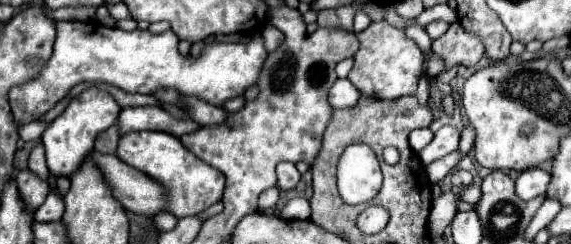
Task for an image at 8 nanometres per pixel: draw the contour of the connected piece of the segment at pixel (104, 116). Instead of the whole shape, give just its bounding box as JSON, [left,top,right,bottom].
[42,88,120,176]

